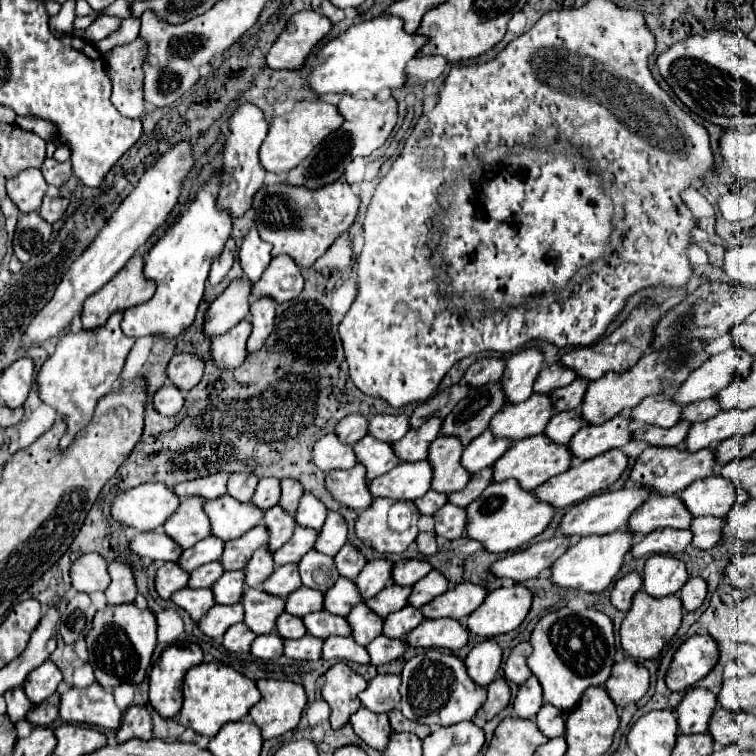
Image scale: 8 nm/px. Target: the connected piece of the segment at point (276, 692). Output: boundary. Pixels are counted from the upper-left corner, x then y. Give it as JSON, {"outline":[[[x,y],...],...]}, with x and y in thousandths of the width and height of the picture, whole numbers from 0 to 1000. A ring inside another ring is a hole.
{"outline":[[[341,899],[339,905],[347,923],[331,937],[331,950],[341,963],[347,963],[349,979],[389,966],[407,931],[402,910],[384,899]]]}

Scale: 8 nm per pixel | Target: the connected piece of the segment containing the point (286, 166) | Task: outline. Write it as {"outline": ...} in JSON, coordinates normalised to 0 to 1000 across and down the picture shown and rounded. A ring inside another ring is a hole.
{"outline":[[[397,132],[389,138],[389,143],[376,151],[362,156],[362,161],[357,164],[357,175],[344,196],[344,214],[354,228],[381,228],[386,222],[392,222],[437,175],[442,175],[444,169],[450,169],[452,164],[452,153],[447,148],[447,143],[442,138],[431,138],[426,132]]]}

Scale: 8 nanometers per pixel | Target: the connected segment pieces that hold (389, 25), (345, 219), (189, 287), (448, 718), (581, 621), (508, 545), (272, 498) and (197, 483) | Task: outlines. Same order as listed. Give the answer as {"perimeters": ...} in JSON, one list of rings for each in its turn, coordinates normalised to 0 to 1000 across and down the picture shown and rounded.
{"perimeters":[[[[505,19],[500,24],[463,34],[447,50],[434,53],[418,71],[421,85],[405,103],[405,114],[421,127],[429,124],[497,124],[505,116],[529,116],[537,106],[534,87],[563,58],[563,48],[537,45],[529,24]]],[[[455,233],[418,251],[370,238],[365,243],[349,243],[339,254],[333,275],[339,278],[339,302],[344,315],[362,325],[360,339],[381,336],[394,352],[410,354],[444,320],[444,315],[466,299],[476,275],[476,259],[466,254]]],[[[294,225],[283,228],[278,238],[259,254],[249,278],[235,288],[235,294],[204,323],[193,336],[193,368],[206,370],[206,389],[172,410],[164,413],[161,437],[169,444],[185,447],[196,442],[214,442],[217,447],[233,447],[246,437],[262,410],[262,402],[270,389],[272,368],[280,347],[294,336],[299,317],[307,307],[304,280],[288,275],[288,254],[294,243]]],[[[563,860],[537,876],[529,918],[529,942],[540,952],[563,960],[601,960],[606,955],[624,952],[643,926],[643,910],[624,902],[614,873],[601,865],[585,865],[582,860]]],[[[733,807],[709,825],[701,852],[706,862],[698,870],[698,881],[717,905],[720,926],[743,942],[759,939],[775,910],[802,905],[815,862],[810,820],[791,807]]],[[[683,635],[648,640],[627,664],[616,669],[616,709],[632,714],[640,728],[653,733],[680,730],[709,712],[730,688],[733,672],[714,667],[704,651],[693,651]]],[[[347,632],[341,638],[341,646],[339,646],[339,651],[336,651],[336,656],[333,656],[331,664],[339,672],[344,672],[344,675],[352,677],[354,672],[365,669],[368,659],[370,659],[370,635],[365,635],[365,632]]],[[[291,624],[286,630],[272,630],[272,632],[259,632],[259,635],[251,635],[251,638],[233,640],[228,648],[235,659],[265,656],[270,661],[283,661],[283,659],[291,659],[291,656],[299,653],[299,646],[296,646],[299,635],[302,635],[302,627]]]]}

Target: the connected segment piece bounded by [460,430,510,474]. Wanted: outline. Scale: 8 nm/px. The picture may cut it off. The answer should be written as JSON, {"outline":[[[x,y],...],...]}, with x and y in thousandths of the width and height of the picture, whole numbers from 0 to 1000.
{"outline":[[[640,569],[632,579],[627,579],[611,598],[608,614],[622,624],[632,624],[638,619],[646,619],[648,614],[653,614],[659,608],[659,603],[672,595],[675,585],[672,582],[656,582],[656,577],[651,577],[651,571]]]}

